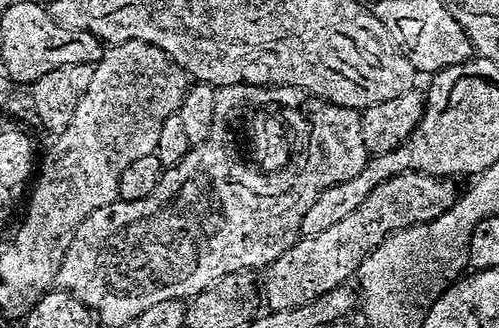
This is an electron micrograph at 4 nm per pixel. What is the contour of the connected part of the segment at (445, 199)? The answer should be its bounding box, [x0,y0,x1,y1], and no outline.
[270,171,458,307]

